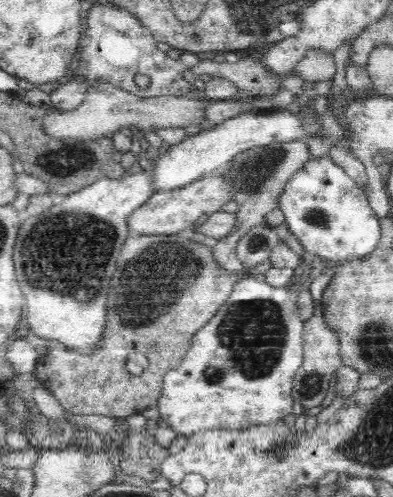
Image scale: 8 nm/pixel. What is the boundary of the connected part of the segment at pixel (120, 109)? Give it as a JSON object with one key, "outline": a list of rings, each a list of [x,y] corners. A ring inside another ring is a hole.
{"outline":[[[98,81],[85,94],[84,101],[70,111],[55,108],[50,96],[44,91],[35,88],[32,90],[18,89],[18,98],[34,106],[42,106],[46,110],[46,117],[42,128],[48,136],[54,139],[73,139],[74,141],[96,141],[102,137],[110,137],[120,132],[122,128],[134,128],[142,132],[155,132],[157,129],[187,129],[189,126],[203,123],[206,118],[204,109],[210,101],[199,100],[196,96],[169,96],[140,97],[125,89],[120,89],[111,83]]]}

